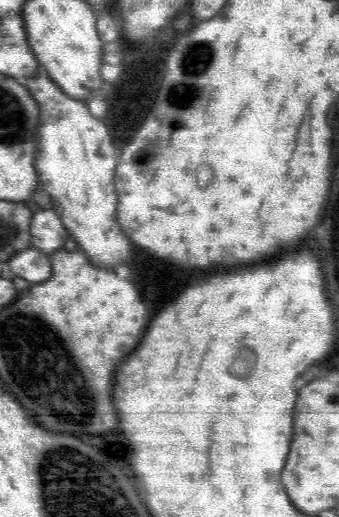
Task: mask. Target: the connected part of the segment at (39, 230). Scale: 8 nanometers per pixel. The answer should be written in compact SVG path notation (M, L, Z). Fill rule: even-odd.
M53 210L35 212L29 222L29 233L32 246L48 254L63 249L70 237L61 217Z

